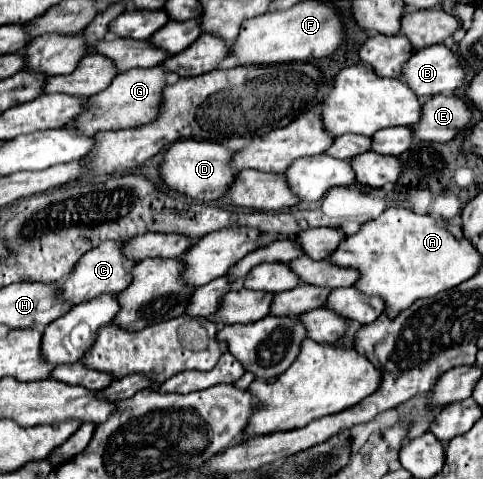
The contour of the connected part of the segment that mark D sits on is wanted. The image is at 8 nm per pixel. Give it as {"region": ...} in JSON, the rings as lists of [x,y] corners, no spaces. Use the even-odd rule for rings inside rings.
{"region":[[[175,141],[167,151],[165,157],[159,165],[159,177],[161,181],[181,193],[187,195],[191,199],[199,199],[199,201],[215,201],[221,199],[227,193],[227,185],[231,185],[233,177],[237,175],[237,171],[233,171],[229,167],[229,159],[235,151],[221,147],[217,143],[209,143],[209,141]]]}

